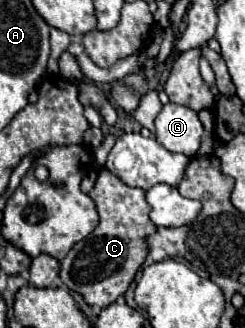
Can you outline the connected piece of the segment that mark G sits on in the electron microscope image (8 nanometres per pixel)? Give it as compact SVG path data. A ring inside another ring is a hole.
M167 103L155 119L155 139L173 153L195 157L205 129L195 111Z

